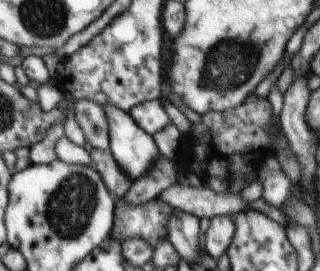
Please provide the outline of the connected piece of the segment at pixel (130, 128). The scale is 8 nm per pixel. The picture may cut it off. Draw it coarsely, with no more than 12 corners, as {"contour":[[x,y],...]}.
{"contour":[[101,105],[117,165],[135,180],[159,149],[128,112]]}

